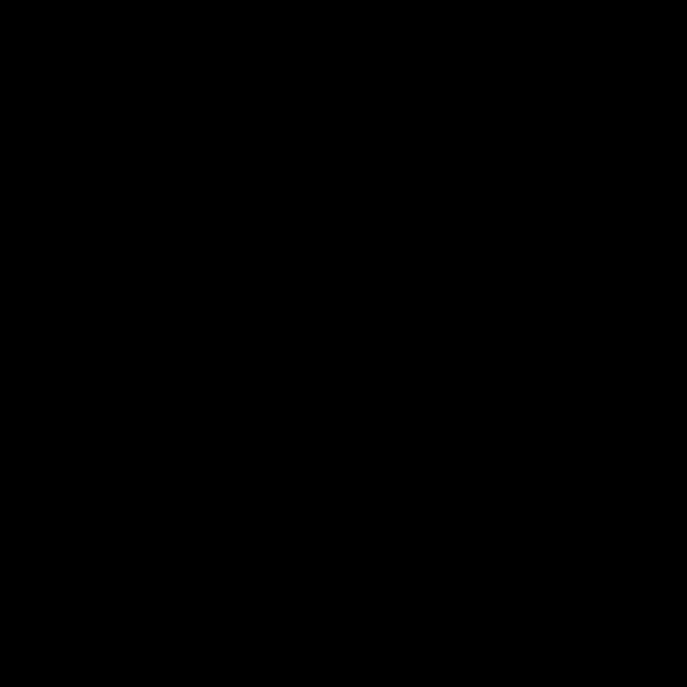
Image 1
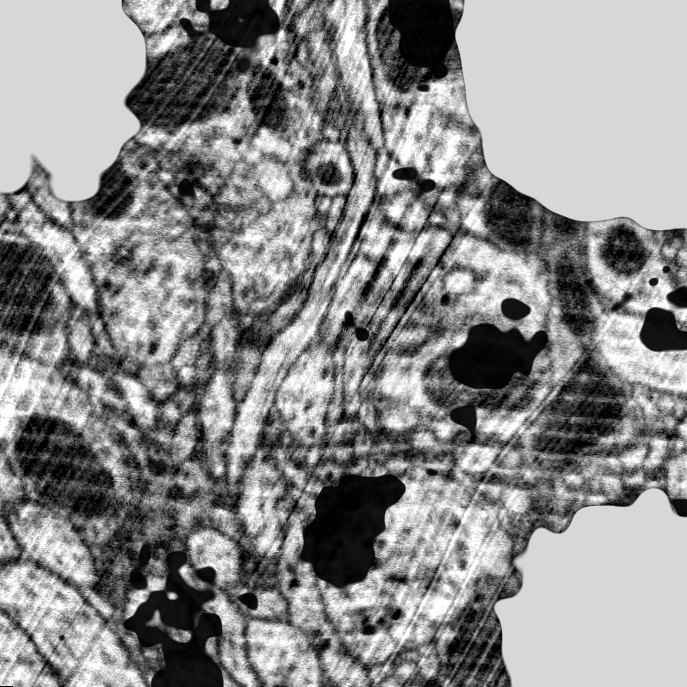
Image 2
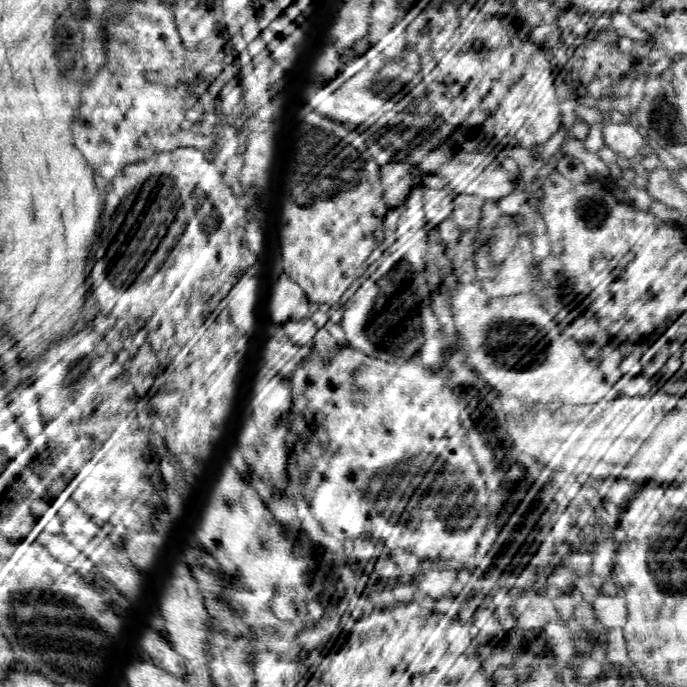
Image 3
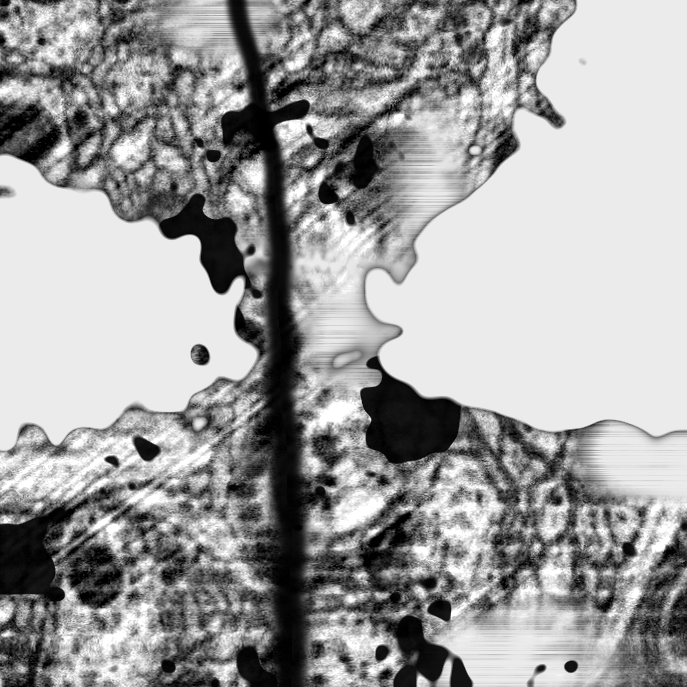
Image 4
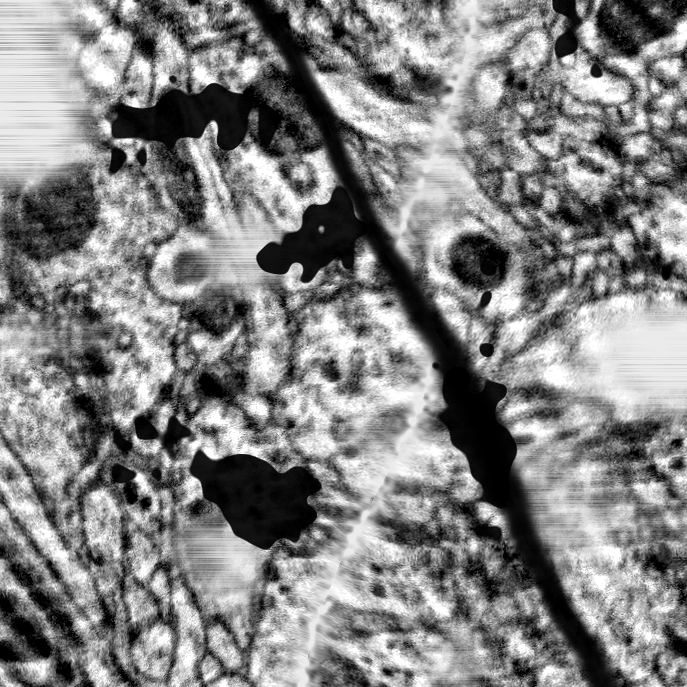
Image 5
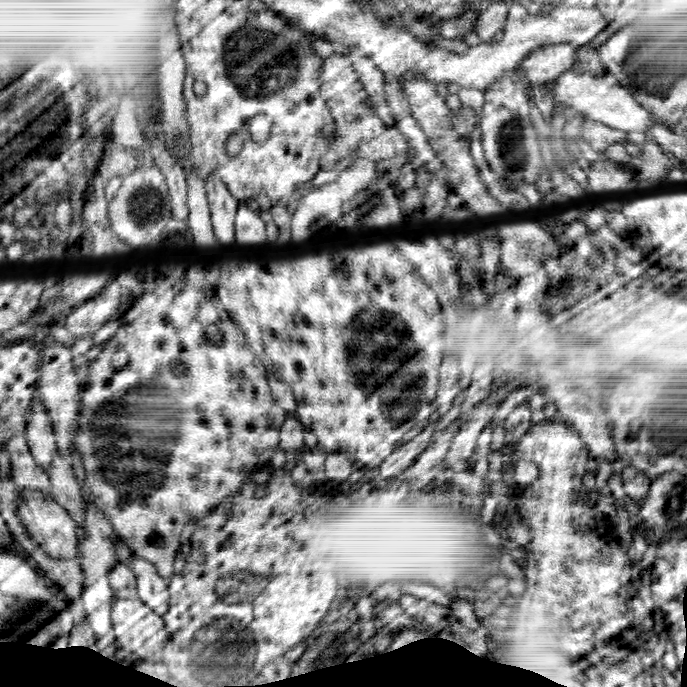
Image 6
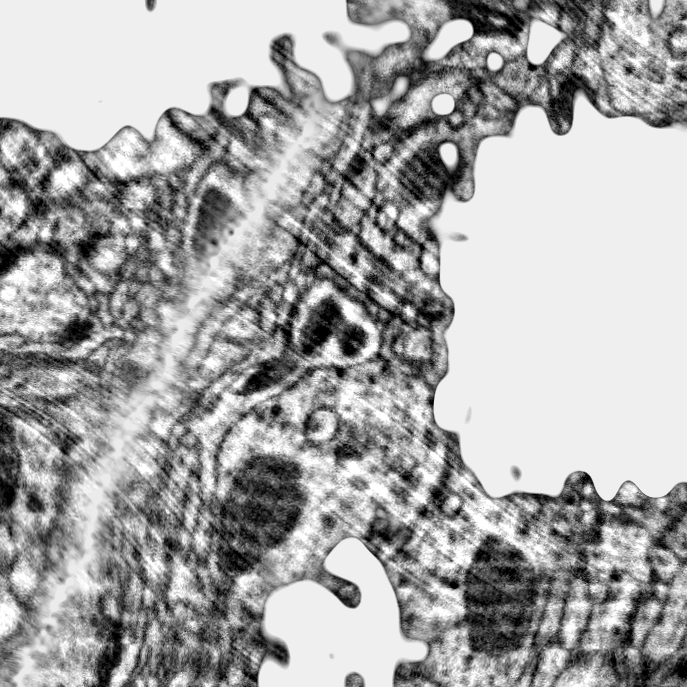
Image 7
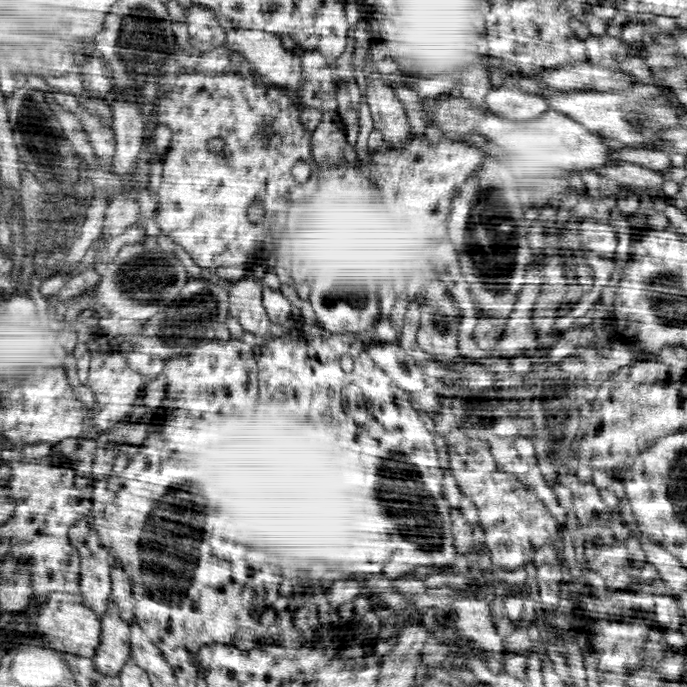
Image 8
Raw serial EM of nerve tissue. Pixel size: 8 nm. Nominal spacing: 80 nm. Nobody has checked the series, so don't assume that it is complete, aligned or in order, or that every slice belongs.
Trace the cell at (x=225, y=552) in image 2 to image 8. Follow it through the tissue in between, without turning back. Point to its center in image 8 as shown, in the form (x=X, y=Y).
(x=72, y=627)

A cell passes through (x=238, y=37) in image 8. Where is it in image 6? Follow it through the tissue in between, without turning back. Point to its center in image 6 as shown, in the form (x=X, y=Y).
(x=327, y=8)

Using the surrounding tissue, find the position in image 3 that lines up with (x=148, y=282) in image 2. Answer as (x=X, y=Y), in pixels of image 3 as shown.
(x=107, y=464)

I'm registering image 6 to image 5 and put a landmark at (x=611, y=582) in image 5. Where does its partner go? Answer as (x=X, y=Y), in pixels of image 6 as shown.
(x=559, y=543)

